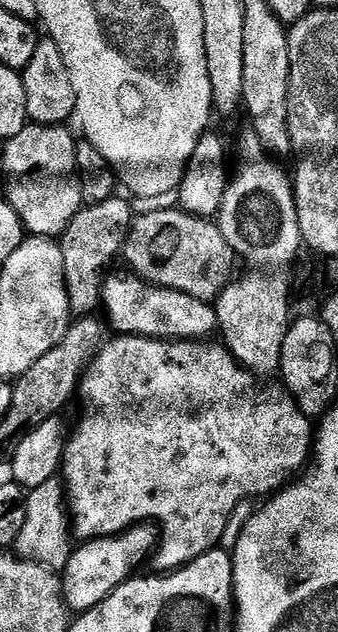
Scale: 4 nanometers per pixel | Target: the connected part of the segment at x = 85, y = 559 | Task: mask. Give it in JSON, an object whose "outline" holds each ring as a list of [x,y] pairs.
{"outline":[[[141,524],[124,530],[109,538],[94,538],[77,545],[63,563],[62,571],[62,599],[69,611],[83,612],[94,608],[114,588],[128,581],[137,573],[140,561],[147,559],[154,550],[154,530],[151,525]]]}

